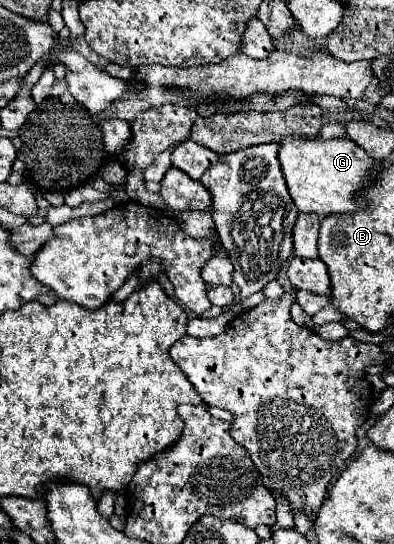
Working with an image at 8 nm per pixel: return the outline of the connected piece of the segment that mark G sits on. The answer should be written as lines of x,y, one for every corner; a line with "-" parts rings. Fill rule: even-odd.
321,135
313,139
283,137
277,159
281,163
289,195
299,211
329,215
329,213
353,213
363,207
361,203
355,201
355,193
371,179
373,159
349,137
339,139
323,139

